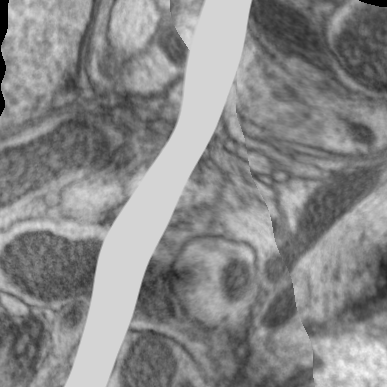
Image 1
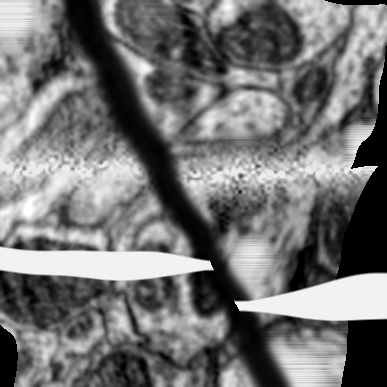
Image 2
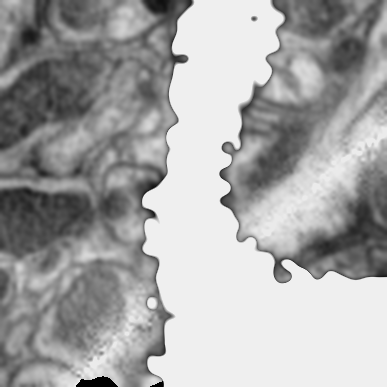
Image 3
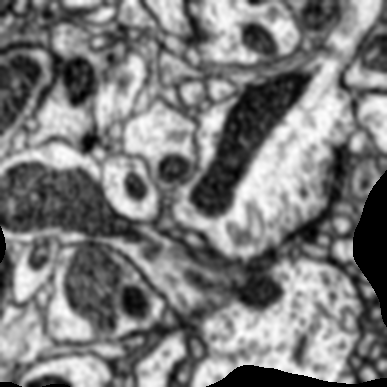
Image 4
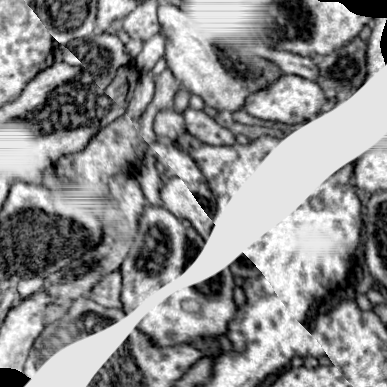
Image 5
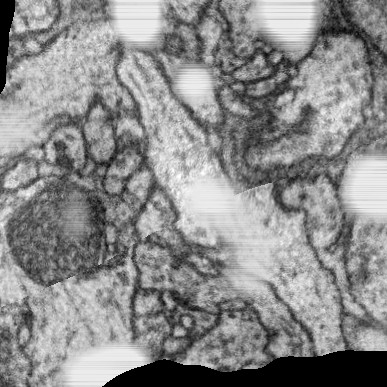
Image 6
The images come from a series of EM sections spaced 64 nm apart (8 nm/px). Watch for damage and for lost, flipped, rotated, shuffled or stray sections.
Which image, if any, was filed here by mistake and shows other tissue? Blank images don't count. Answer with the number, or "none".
6

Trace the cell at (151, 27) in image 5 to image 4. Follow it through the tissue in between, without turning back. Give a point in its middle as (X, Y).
(132, 14)

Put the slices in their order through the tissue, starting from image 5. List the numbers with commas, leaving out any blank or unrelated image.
5, 2, 3, 1, 4

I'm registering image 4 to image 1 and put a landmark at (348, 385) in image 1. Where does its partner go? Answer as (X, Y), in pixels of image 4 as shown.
(304, 306)

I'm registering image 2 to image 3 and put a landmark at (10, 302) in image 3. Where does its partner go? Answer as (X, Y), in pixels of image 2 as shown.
(36, 378)

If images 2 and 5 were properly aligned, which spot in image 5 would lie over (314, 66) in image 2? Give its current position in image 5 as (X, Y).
(342, 53)

